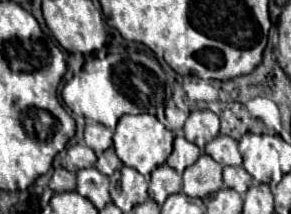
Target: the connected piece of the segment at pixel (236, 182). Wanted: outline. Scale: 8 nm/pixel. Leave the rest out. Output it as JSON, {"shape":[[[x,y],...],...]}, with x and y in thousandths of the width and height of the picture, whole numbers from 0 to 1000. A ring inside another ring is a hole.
{"shape":[[[766,780],[766,855],[773,874],[808,883],[835,911],[863,874],[869,827],[856,827],[856,808],[835,780]]]}

